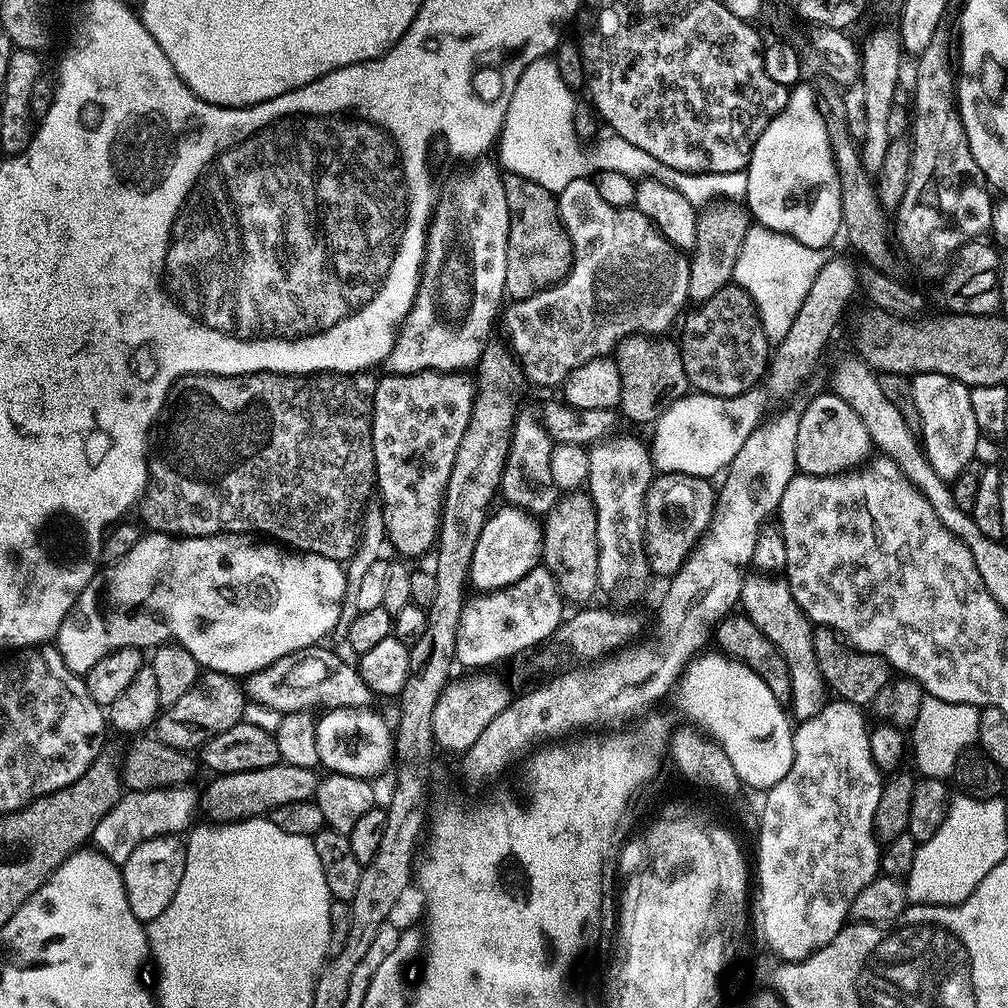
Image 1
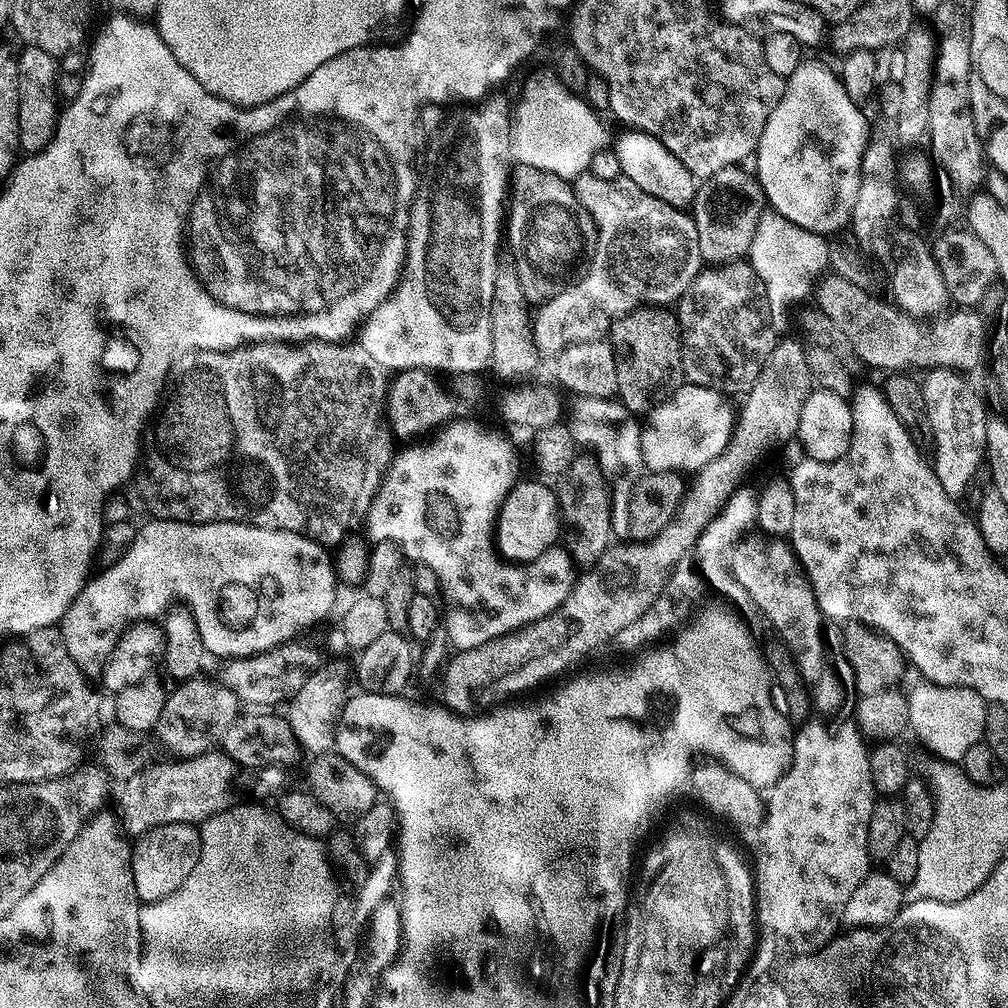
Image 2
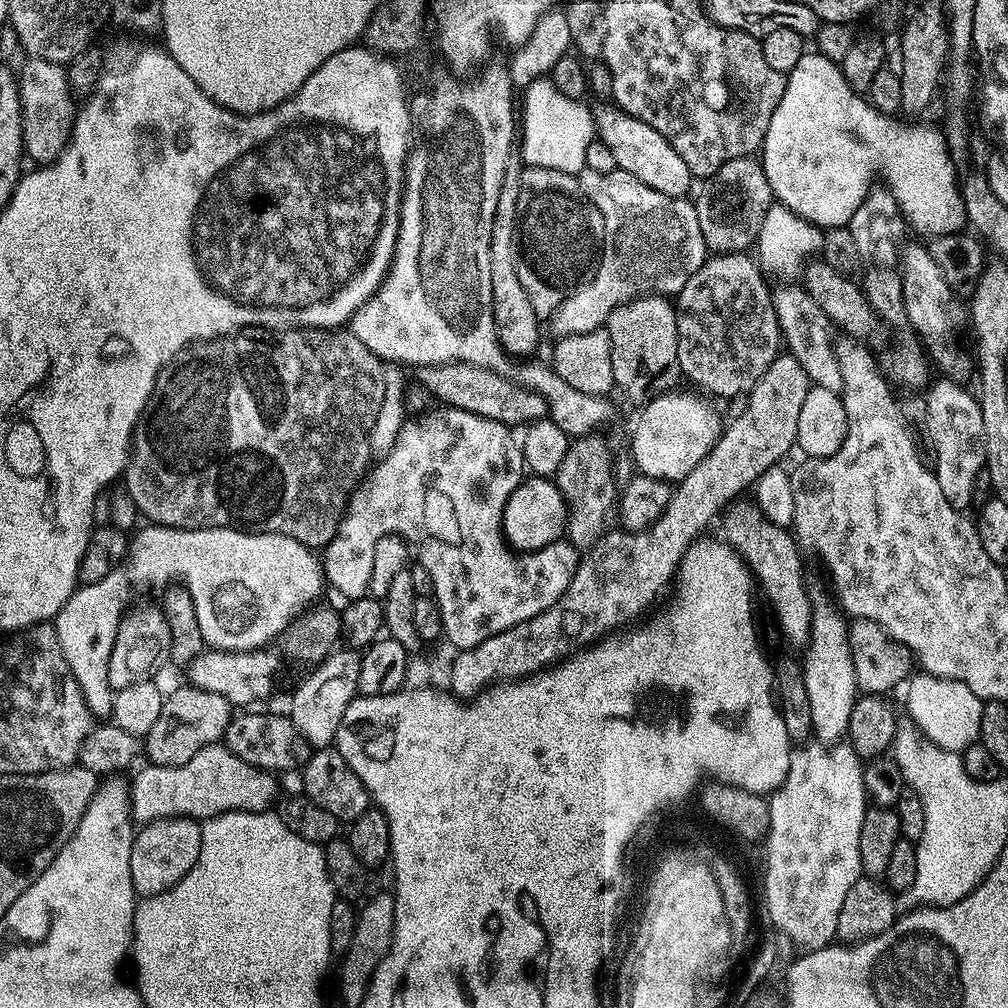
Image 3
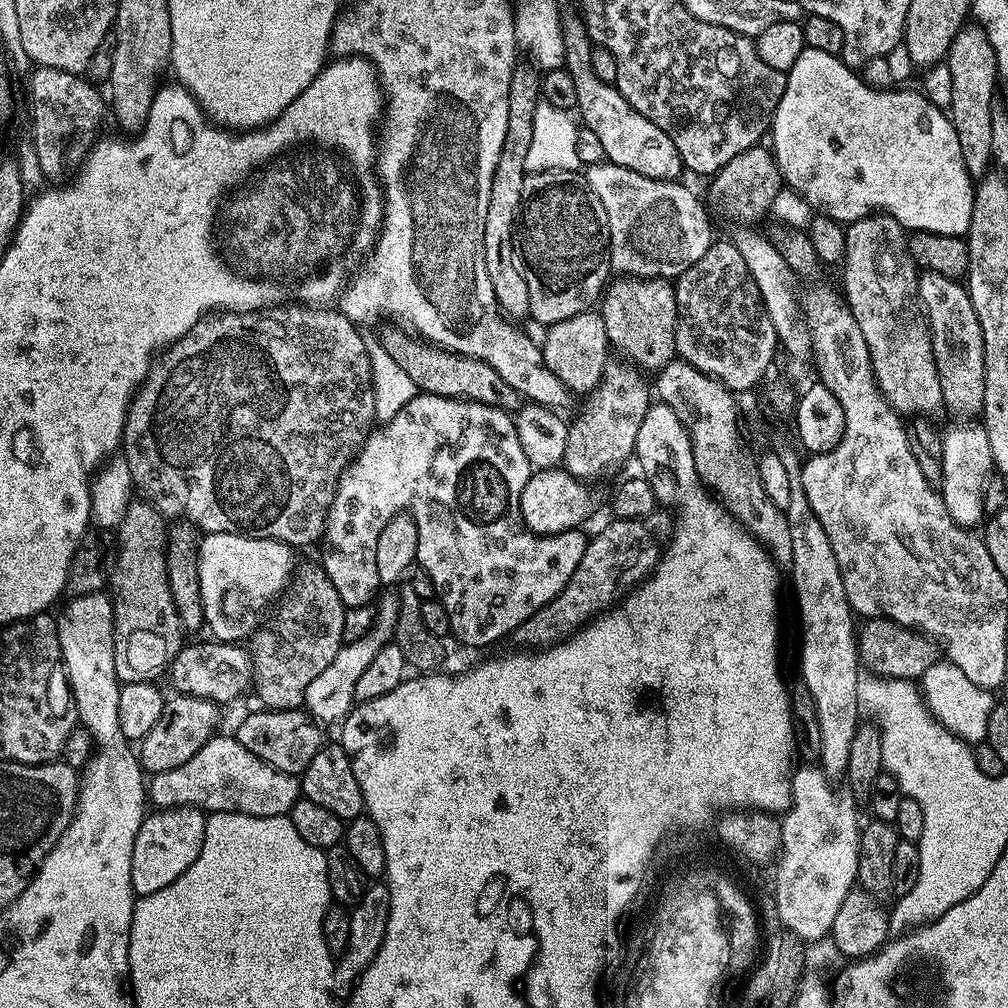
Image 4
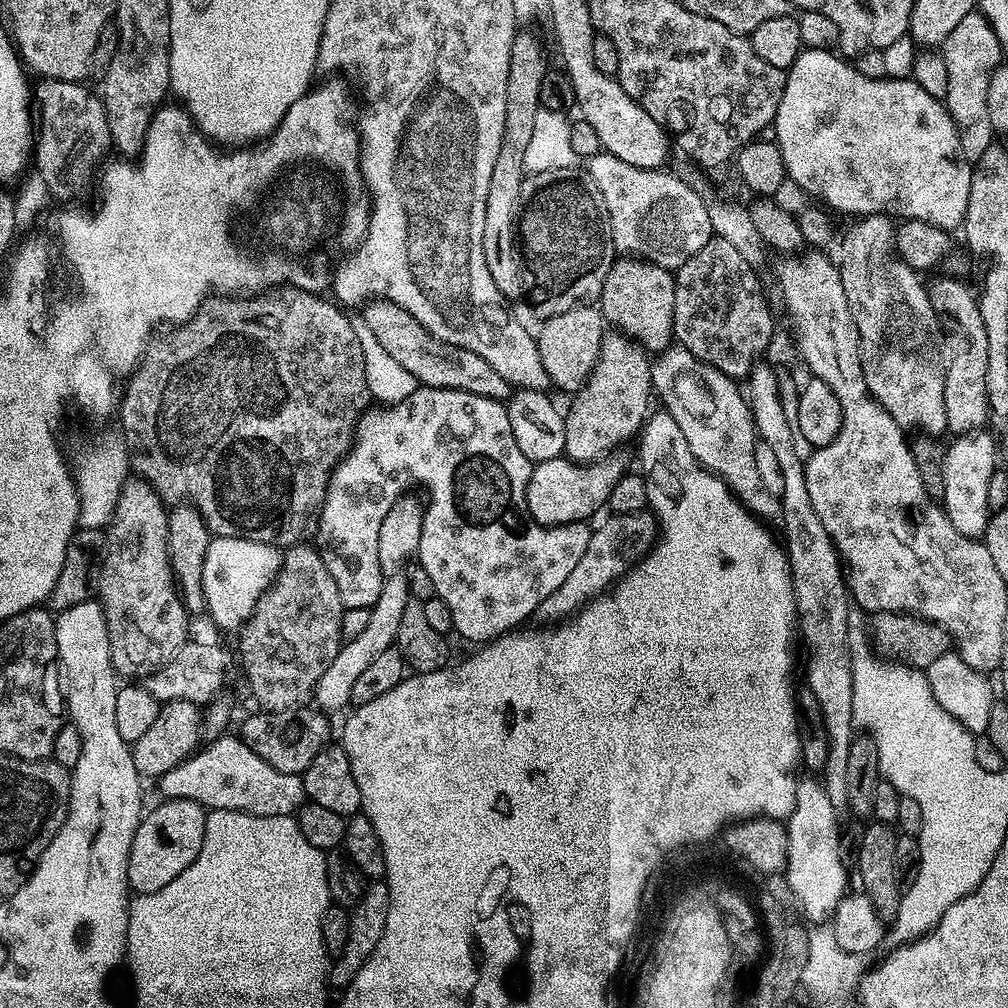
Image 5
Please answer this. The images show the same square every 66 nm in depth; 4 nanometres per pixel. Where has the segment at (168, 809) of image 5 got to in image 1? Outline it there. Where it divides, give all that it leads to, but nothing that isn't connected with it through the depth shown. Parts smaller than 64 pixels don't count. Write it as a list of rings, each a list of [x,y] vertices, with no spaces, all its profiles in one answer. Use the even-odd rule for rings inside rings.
[[[176,834],[150,838],[142,842],[142,846],[138,846],[138,850],[130,854],[130,858],[126,858],[122,865],[126,896],[130,902],[130,910],[134,910],[141,922],[158,918],[158,914],[162,914],[166,906],[170,906],[174,894],[178,894],[178,882],[182,882],[185,870],[186,844]]]

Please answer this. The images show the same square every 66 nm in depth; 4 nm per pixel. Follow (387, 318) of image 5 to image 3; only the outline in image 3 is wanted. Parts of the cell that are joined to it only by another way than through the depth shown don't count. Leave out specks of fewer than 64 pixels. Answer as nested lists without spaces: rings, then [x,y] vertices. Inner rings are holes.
[[[459,362],[455,364],[446,364],[443,366],[424,366],[419,369],[421,385],[426,386],[427,391],[431,393],[433,397],[436,396],[440,399],[443,405],[449,408],[461,408],[462,410],[470,410],[470,414],[478,414],[482,418],[490,418],[491,420],[497,420],[503,424],[509,426],[527,426],[534,420],[545,419],[549,415],[548,403],[542,398],[542,394],[538,394],[534,390],[529,388],[521,388],[519,384],[508,380],[503,375],[503,371],[494,368],[483,368],[477,364],[461,364]]]

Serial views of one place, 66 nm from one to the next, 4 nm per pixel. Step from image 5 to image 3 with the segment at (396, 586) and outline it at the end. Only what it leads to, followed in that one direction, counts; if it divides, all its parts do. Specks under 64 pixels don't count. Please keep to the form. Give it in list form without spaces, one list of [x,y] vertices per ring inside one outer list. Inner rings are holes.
[[[338,648],[330,652],[311,671],[313,672],[292,696],[288,714],[296,728],[314,748],[329,747],[336,738],[338,726],[346,707],[357,696],[361,655],[355,649]]]

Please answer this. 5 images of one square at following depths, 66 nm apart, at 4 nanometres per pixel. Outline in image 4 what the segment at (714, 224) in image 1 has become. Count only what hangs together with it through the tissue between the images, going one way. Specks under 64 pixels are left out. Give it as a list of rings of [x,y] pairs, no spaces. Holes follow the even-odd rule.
[[[764,146],[742,150],[738,158],[730,158],[730,162],[711,177],[709,184],[708,192],[704,194],[709,217],[718,224],[721,221],[724,224],[740,224],[738,226],[759,225],[759,220],[771,213],[774,198],[782,189],[776,158]]]

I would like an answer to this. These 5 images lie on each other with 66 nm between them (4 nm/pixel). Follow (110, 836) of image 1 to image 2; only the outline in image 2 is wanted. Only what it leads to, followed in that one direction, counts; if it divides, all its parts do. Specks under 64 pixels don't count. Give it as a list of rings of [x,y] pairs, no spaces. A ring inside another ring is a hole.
[[[223,751],[203,752],[200,756],[179,759],[176,764],[160,764],[135,772],[123,781],[120,792],[118,824],[129,837],[141,836],[154,826],[204,823],[229,807],[228,787],[232,784],[234,765]]]

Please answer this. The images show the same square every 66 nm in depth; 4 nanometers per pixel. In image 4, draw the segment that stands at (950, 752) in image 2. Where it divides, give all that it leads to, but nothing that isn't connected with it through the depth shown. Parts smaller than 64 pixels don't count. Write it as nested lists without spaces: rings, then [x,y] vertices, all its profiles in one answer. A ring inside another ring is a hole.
[[[945,660],[931,664],[919,677],[918,687],[925,706],[944,728],[969,744],[983,743],[987,739],[986,726],[996,705],[989,689],[976,686],[958,666]]]

